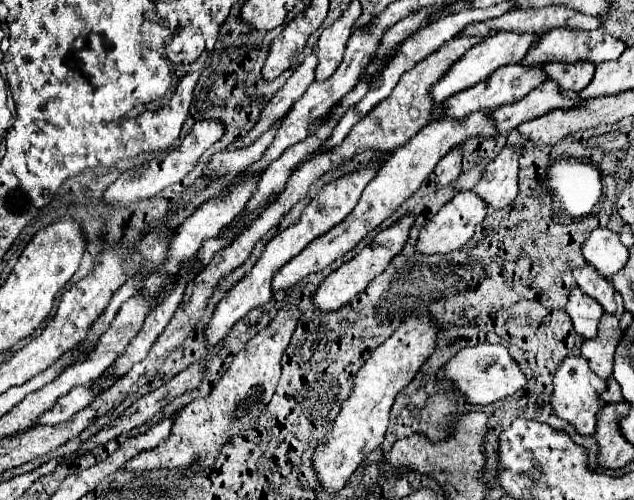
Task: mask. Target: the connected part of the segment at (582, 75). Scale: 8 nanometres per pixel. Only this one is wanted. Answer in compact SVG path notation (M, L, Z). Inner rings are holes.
M578 60L576 64L552 62L552 64L546 64L544 70L550 76L550 80L560 84L562 90L580 92L592 82L596 66L592 62L588 62L588 60Z

